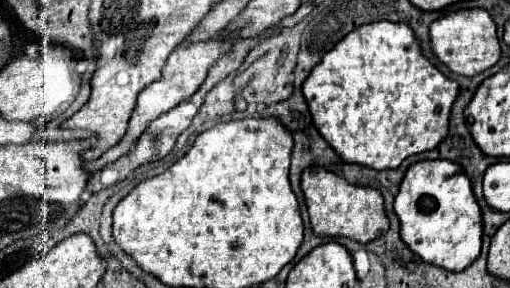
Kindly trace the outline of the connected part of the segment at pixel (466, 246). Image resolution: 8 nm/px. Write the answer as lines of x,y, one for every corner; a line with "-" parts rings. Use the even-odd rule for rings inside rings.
447,159
413,163
395,197
395,213
401,221
401,239
425,263
449,271
467,269
481,253
483,217
469,175

